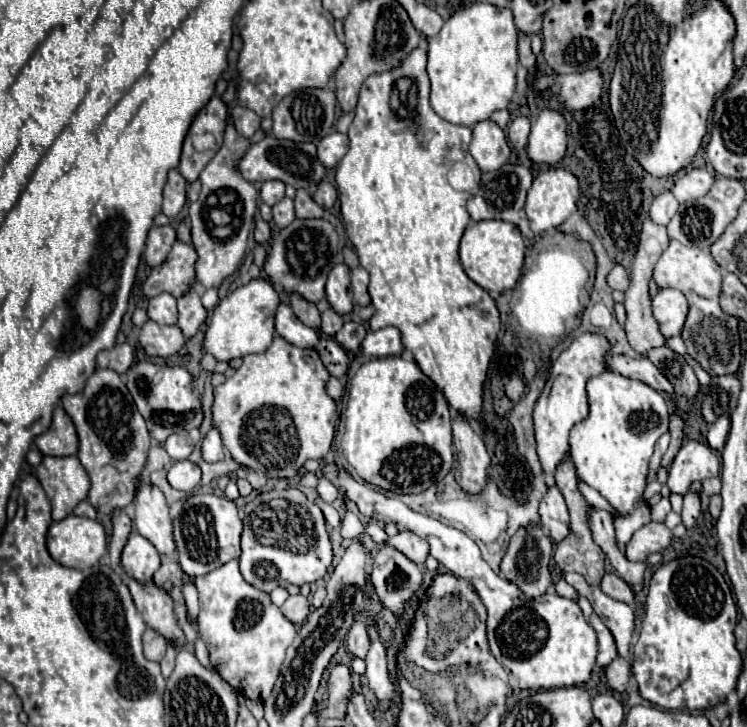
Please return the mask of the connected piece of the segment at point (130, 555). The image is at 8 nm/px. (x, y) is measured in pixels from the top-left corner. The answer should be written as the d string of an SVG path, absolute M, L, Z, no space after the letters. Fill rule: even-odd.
M132 531L124 545L120 563L122 563L124 571L130 577L134 577L136 581L152 583L152 575L160 567L160 557L158 557L158 551L154 549L154 545L146 537Z

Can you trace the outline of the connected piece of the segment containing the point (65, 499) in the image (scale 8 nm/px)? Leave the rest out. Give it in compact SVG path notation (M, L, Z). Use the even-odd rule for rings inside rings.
M74 455L44 457L36 467L36 477L50 499L54 521L68 517L90 489L90 479Z

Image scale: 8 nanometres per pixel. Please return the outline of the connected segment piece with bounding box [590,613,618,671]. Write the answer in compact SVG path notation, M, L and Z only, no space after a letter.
M596 613L590 615L590 625L598 633L598 657L596 657L596 665L598 665L598 671L602 671L610 661L614 661L618 657L616 643L614 643L614 637L612 637L610 629L602 623L602 619Z

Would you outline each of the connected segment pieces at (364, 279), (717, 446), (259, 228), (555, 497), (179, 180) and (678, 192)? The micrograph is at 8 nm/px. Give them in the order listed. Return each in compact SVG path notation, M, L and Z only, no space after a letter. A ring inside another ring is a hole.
M356 267L352 269L352 291L354 291L354 299L360 305L368 305L370 303L370 295L368 295L368 271L364 267Z
M723 414L716 420L716 423L710 426L707 434L707 441L713 450L717 452L723 450L731 427L730 424L729 416Z
M258 219L258 221L256 221L256 231L254 231L254 239L256 239L256 243L266 245L266 243L270 241L270 237L272 237L270 223L266 223L264 219Z
M548 489L540 503L540 517L544 529L550 531L550 537L560 543L570 535L570 513L560 489Z
M170 169L168 183L164 187L162 213L166 217L176 217L184 205L186 205L186 179L180 175L178 169Z
M688 169L678 177L678 181L672 187L672 193L678 199L678 203L688 199L698 199L710 191L714 181L716 177L706 169Z

